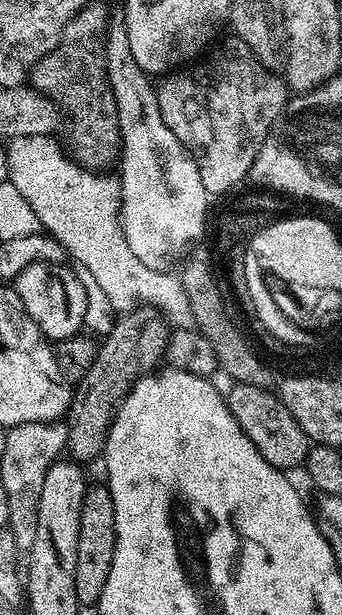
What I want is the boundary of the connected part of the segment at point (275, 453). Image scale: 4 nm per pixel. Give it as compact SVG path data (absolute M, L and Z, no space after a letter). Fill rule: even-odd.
M239 383L231 387L233 389L227 390L226 393L228 410L230 415L234 415L238 427L242 427L242 431L246 433L246 439L250 439L250 443L258 447L258 455L262 455L266 463L270 463L278 470L299 470L308 458L310 442L302 431L302 427L298 427L294 415L290 415L286 403L282 403L272 389Z

